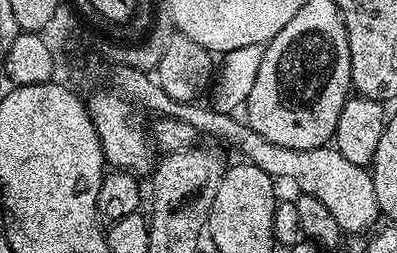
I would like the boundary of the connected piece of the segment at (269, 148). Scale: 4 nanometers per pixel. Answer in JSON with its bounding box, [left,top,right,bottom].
[225,121,380,234]

